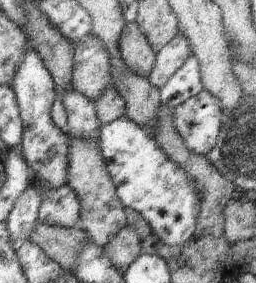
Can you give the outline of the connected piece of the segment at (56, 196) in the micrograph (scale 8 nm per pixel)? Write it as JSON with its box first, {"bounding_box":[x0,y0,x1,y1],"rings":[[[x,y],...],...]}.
{"bounding_box":[38,184,80,229],"rings":[[[68,184],[49,190],[42,199],[38,221],[65,229],[78,226],[80,201]]]}

